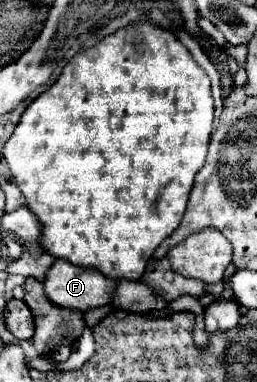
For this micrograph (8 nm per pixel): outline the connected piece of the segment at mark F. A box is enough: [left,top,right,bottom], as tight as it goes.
[43,259,117,311]

